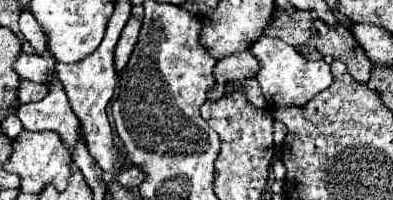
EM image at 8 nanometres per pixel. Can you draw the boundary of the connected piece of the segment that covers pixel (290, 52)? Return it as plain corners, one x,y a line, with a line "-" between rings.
262,36
250,46
252,56
260,64
256,76
258,76
262,90
266,90
264,98
268,102
274,102
274,108
304,106
310,98
314,98
332,83
330,66
323,59
306,60
293,46
279,40

